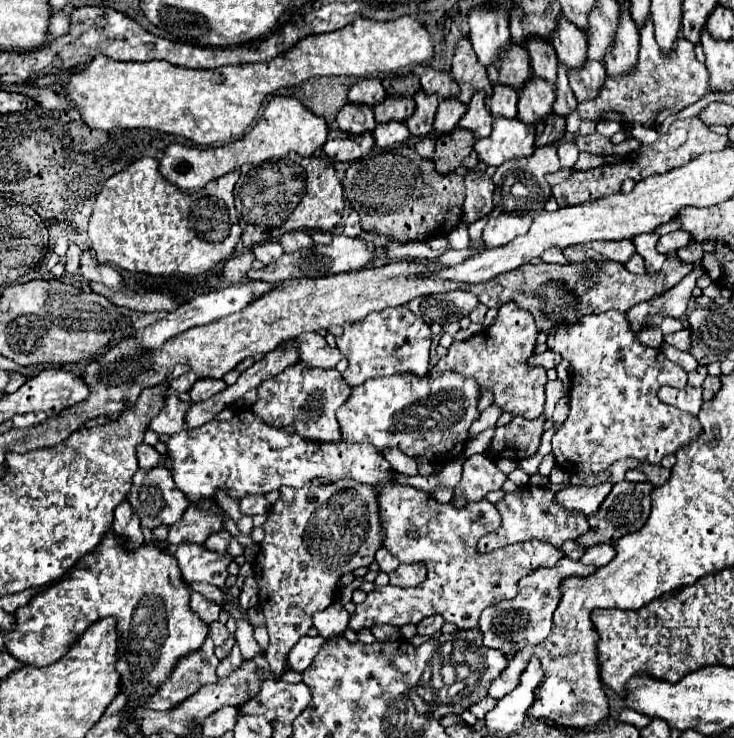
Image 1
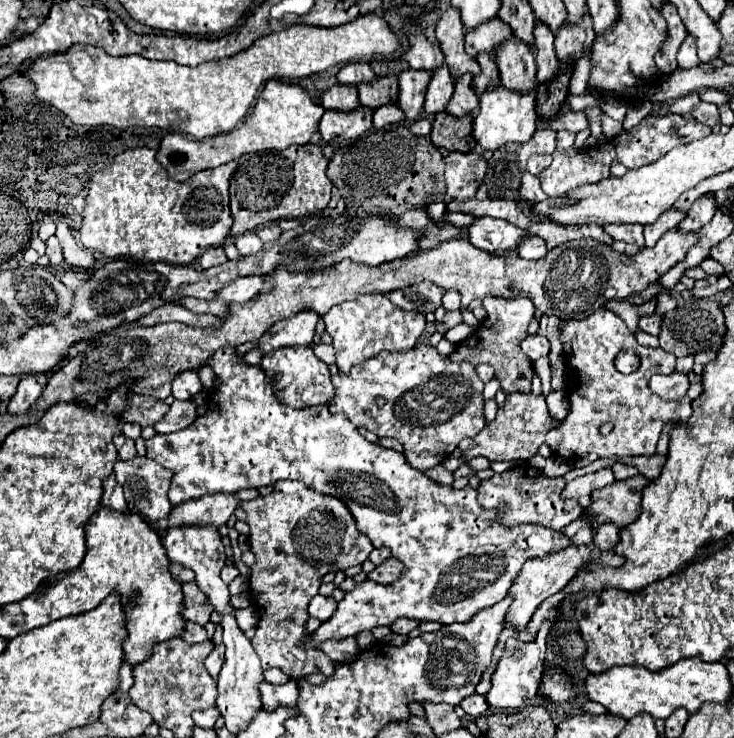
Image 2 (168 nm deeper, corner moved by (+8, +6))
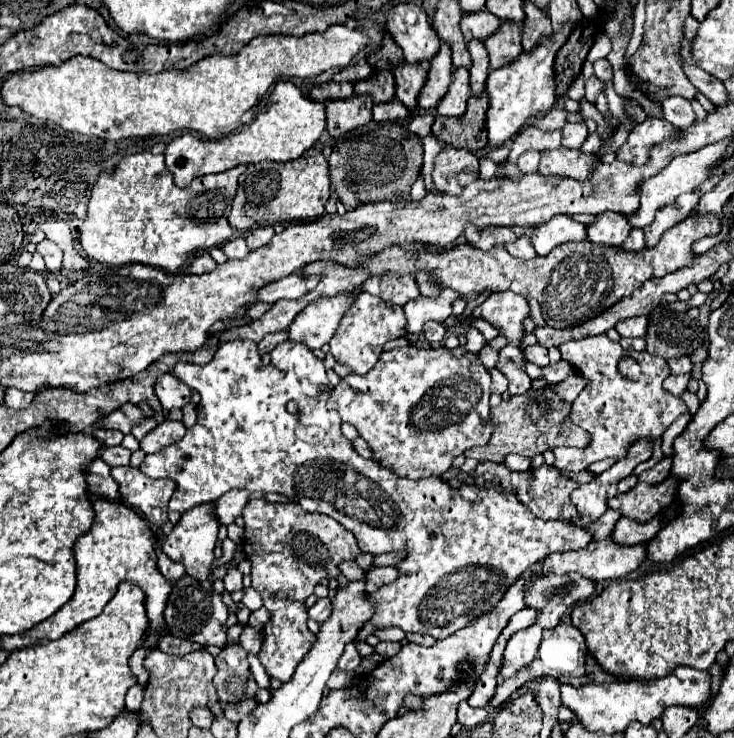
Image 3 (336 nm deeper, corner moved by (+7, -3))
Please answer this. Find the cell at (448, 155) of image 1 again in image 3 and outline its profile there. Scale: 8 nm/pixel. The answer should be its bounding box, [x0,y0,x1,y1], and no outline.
[433,93,487,151]

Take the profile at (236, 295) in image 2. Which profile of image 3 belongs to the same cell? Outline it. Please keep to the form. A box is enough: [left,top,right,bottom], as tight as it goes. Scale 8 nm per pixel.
[253,273,319,303]

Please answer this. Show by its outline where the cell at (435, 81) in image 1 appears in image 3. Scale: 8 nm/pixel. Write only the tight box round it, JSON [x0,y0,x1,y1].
[387,1,441,63]

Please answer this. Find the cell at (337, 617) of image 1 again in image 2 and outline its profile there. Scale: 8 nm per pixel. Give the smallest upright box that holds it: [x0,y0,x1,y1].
[308,596,336,622]

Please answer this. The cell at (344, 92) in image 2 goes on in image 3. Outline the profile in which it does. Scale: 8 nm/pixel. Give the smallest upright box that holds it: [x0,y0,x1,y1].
[311,83,353,101]

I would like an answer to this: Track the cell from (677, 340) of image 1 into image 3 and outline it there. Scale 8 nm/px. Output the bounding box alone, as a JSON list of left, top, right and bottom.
[615,317,647,337]

